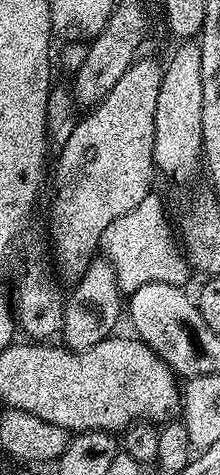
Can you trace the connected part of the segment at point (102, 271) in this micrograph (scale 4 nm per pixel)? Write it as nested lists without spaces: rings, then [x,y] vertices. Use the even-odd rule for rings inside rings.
[[[94,258],[82,274],[80,280],[71,285],[72,293],[67,293],[64,302],[64,326],[62,329],[63,347],[74,352],[90,350],[98,342],[108,339],[117,331],[116,319],[122,316],[122,293],[114,266],[107,258]]]

